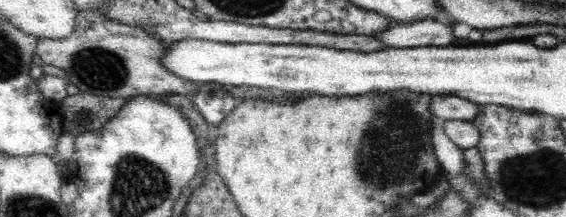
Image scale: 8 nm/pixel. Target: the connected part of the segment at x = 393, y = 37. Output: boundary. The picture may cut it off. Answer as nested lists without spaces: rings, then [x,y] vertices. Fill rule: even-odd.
[[[420,20],[411,24],[397,23],[388,30],[372,34],[382,44],[392,48],[418,48],[422,46],[450,46],[454,40],[458,39],[454,35],[453,23],[445,24],[436,20]]]

